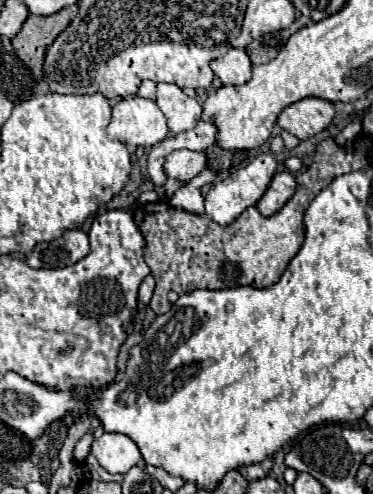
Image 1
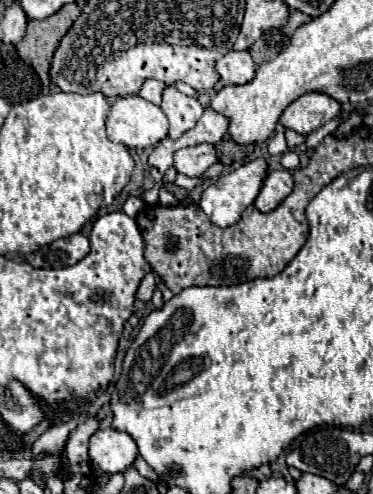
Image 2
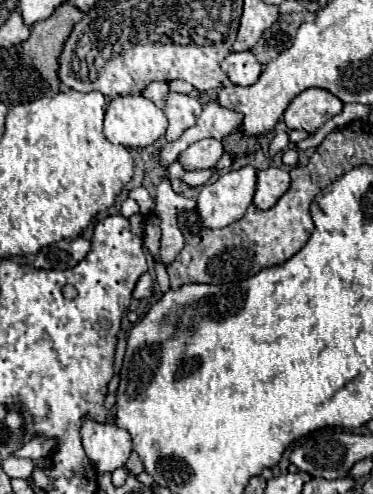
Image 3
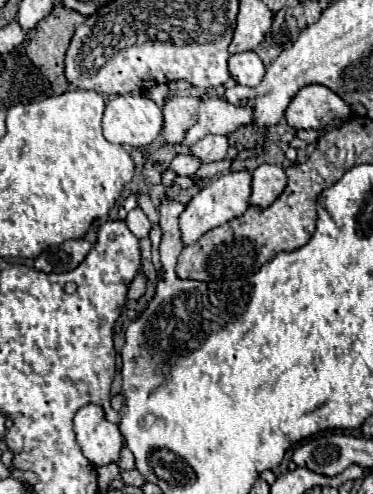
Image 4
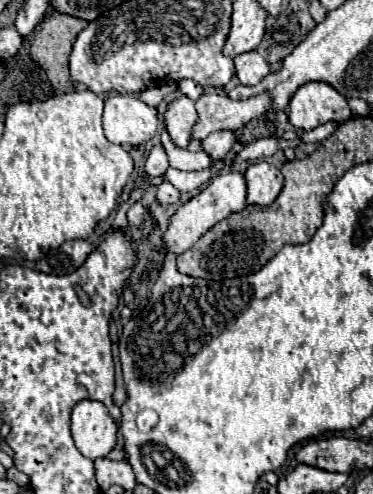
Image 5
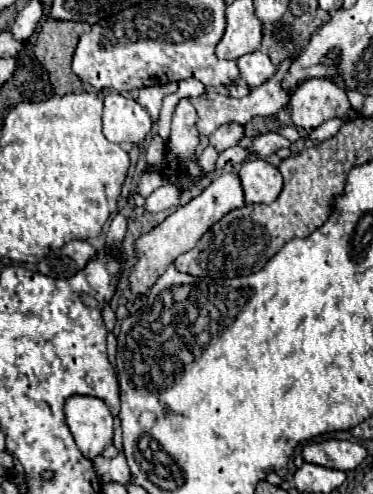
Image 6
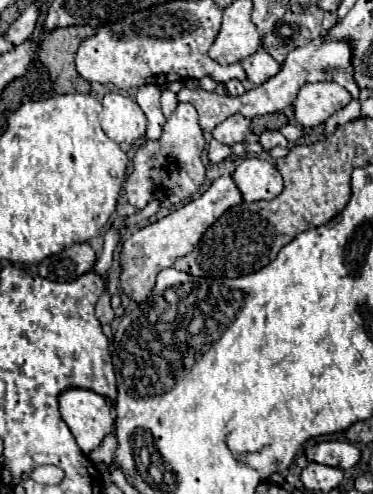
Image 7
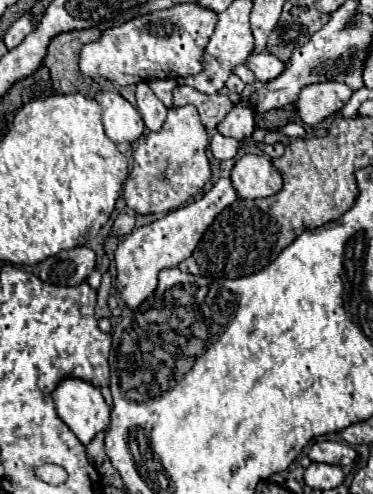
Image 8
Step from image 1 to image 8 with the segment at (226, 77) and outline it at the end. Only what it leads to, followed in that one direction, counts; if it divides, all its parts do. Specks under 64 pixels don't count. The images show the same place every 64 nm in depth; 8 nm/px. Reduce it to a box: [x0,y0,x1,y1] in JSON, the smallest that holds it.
[246,52,284,82]

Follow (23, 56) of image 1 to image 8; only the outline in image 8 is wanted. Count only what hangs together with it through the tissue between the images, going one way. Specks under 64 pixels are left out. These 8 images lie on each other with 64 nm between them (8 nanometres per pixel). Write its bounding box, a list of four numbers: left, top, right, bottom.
[44,28,100,98]

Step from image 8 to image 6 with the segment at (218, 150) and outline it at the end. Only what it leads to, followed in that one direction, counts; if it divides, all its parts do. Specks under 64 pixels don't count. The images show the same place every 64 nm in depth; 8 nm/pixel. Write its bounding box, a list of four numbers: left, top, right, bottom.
[194,146,218,173]

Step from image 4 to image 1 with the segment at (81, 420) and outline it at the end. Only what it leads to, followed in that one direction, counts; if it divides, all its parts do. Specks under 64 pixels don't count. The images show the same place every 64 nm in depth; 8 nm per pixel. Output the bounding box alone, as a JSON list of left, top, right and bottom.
[92,432,142,474]

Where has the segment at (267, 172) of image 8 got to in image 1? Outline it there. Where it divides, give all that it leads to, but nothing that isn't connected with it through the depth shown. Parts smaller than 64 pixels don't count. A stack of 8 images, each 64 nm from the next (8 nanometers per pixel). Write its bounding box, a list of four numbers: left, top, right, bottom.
[256,172,296,216]

